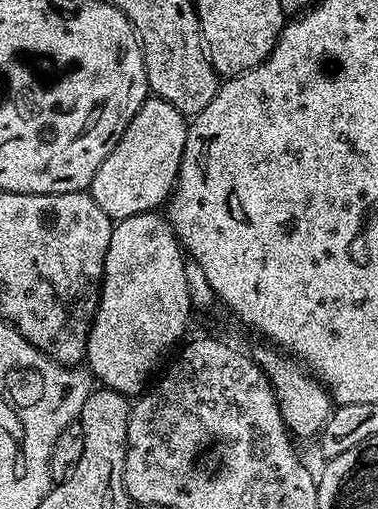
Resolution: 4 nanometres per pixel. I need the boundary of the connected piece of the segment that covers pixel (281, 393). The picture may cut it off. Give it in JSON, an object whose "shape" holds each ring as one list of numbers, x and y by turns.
{"shape":[[263,346,251,352,252,360,262,368,264,376,272,382,284,424,297,440,315,440,334,410,334,400,331,394,323,383,309,374,303,363,287,353,281,353,275,346]]}

